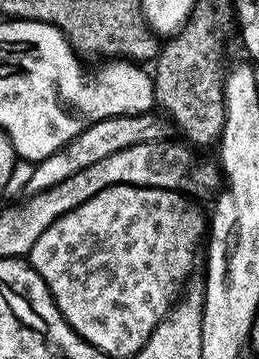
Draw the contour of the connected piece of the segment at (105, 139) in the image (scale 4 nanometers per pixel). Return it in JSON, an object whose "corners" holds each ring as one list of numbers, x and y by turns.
{"corners":[[144,112,138,116,103,118,91,127,83,129,71,143,63,145,58,152,48,156,46,160,36,161,31,182,27,182,25,192,29,194,45,192,59,182,71,178,73,174,79,174,87,166,99,162,99,158,107,158,107,154,115,154,115,150,127,150,127,146,139,146,139,142,166,139,165,124,167,125,166,117,153,112]]}

